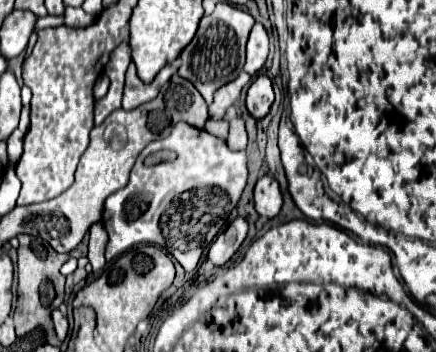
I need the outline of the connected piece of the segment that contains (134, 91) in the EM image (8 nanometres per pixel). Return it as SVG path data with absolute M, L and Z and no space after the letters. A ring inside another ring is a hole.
M131 63L129 69L127 69L127 79L125 79L125 95L123 95L123 107L129 111L129 109L135 109L147 101L151 101L153 97L157 97L159 89L169 81L169 77L173 75L173 67L163 67L157 77L145 85L139 81L137 73L135 73L135 65Z

